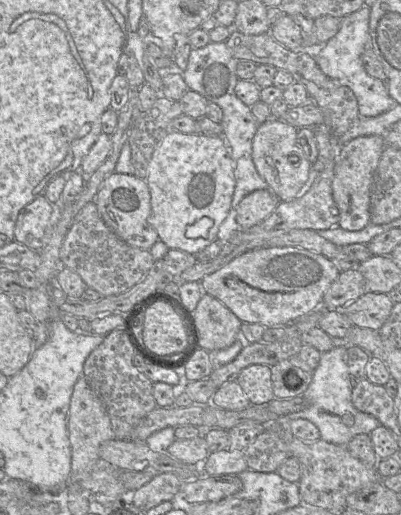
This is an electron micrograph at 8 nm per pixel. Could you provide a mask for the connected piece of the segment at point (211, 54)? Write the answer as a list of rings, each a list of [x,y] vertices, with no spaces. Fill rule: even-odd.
[[[210,42],[205,47],[191,50],[187,68],[182,72],[189,90],[197,92],[209,103],[217,104],[223,111],[220,122],[223,138],[235,163],[236,186],[229,213],[251,192],[269,188],[258,174],[252,159],[253,139],[260,124],[252,114],[251,107],[244,104],[235,94],[235,86],[239,80],[236,73],[238,61],[225,42]]]

